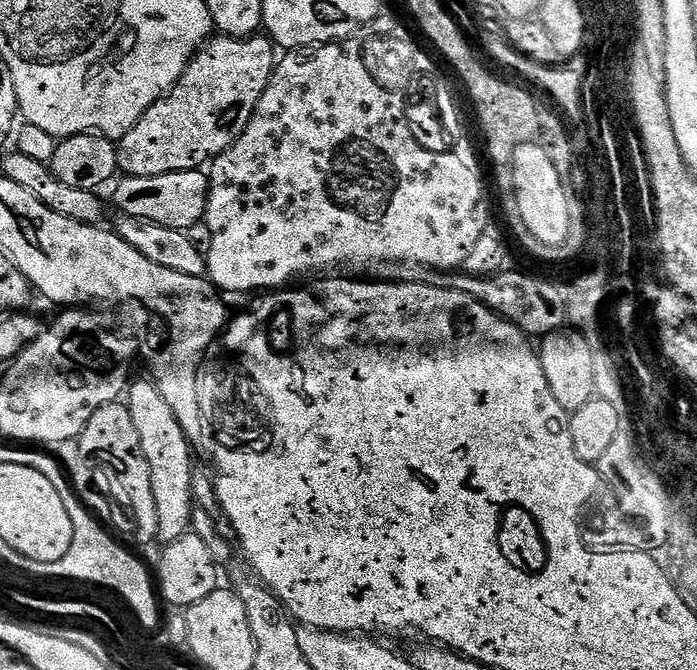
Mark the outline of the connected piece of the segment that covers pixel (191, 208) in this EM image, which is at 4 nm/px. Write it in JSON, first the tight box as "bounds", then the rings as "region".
{"bounds":[116,171,210,230],"region":[[[207,171],[175,172],[158,174],[150,178],[124,176],[116,188],[116,204],[125,216],[132,216],[141,222],[192,230],[196,223],[205,219],[208,211],[208,186],[210,176]]]}

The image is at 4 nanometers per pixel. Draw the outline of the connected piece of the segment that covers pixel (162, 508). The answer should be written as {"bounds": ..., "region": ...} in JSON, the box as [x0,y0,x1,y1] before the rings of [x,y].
{"bounds":[126,379,194,542],"region":[[[133,379],[126,392],[126,403],[130,410],[130,419],[138,429],[138,438],[142,438],[142,454],[146,454],[146,462],[150,462],[150,487],[154,489],[154,507],[158,509],[159,539],[171,542],[187,536],[192,526],[194,511],[193,445],[182,430],[182,426],[178,426],[174,410],[170,410],[166,398],[162,398],[162,394],[151,379]]]}

